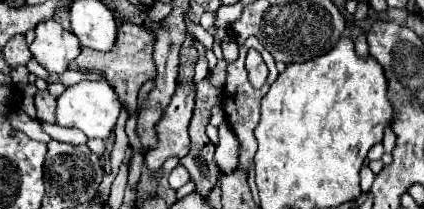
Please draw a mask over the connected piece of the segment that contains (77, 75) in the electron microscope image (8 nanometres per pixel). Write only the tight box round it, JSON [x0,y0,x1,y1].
[49,70,101,86]

